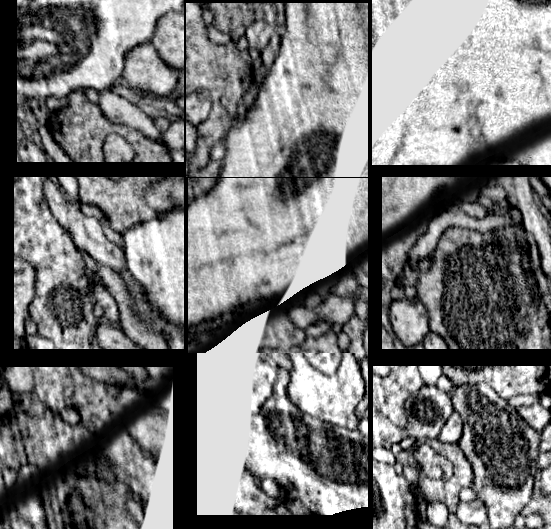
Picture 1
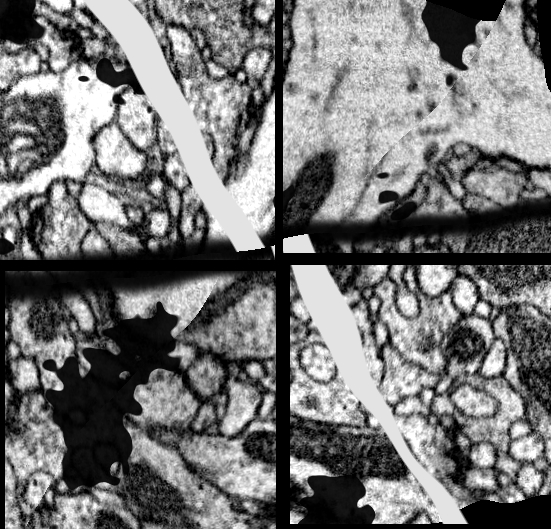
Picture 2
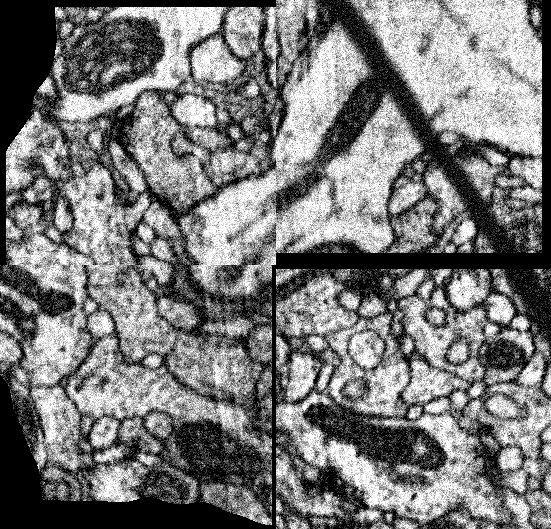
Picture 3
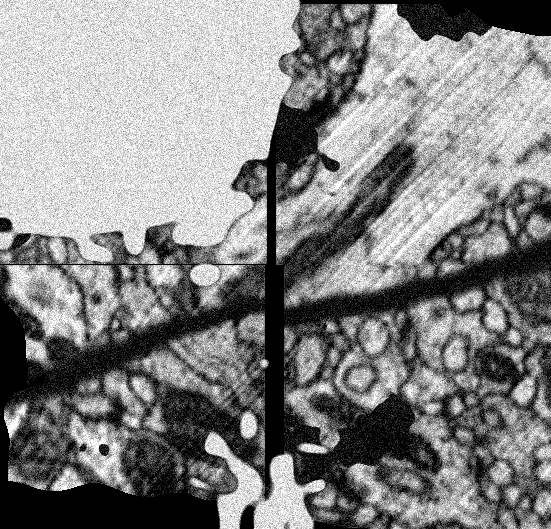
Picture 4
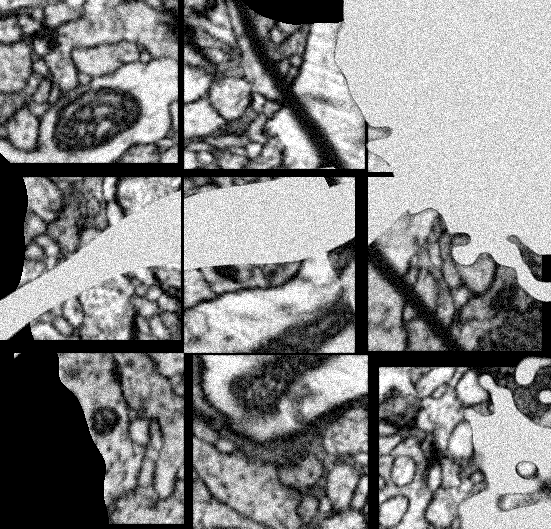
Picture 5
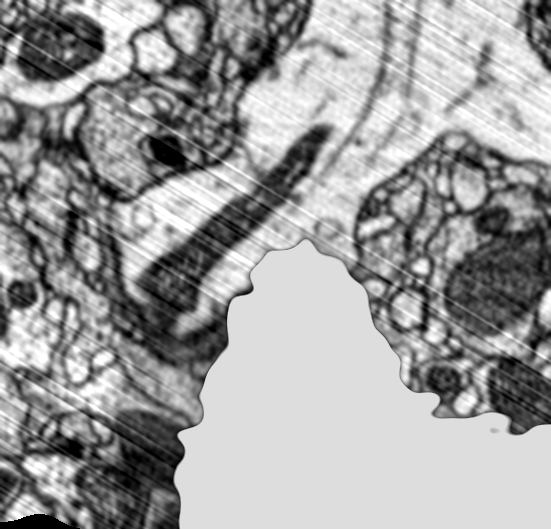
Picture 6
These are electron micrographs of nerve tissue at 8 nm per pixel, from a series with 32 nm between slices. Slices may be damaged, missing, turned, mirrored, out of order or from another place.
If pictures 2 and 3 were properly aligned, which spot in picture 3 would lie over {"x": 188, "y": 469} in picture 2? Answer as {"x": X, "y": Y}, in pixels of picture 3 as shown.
{"x": 252, "y": 425}

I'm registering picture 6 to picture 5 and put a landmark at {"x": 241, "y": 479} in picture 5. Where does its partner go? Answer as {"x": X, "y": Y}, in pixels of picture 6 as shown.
{"x": 157, "y": 368}

